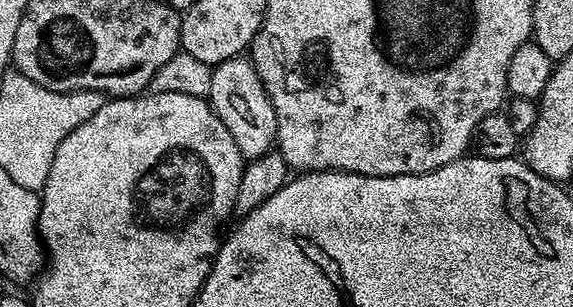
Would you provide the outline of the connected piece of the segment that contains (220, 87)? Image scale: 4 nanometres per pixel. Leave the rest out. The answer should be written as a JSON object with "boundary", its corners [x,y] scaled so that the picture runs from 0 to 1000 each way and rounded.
{"boundary":[[[433,182],[405,186],[372,215],[368,296],[361,326],[382,388],[389,388],[389,414],[403,427],[403,453],[410,453],[422,511],[461,511],[478,482],[483,453],[480,349],[452,257],[449,221]]]}

